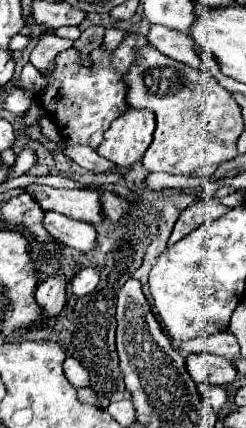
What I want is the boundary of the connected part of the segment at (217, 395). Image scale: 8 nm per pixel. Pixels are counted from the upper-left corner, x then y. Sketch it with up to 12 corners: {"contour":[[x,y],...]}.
{"contour":[[199,384],[199,394],[215,412],[227,402],[223,386]]}

